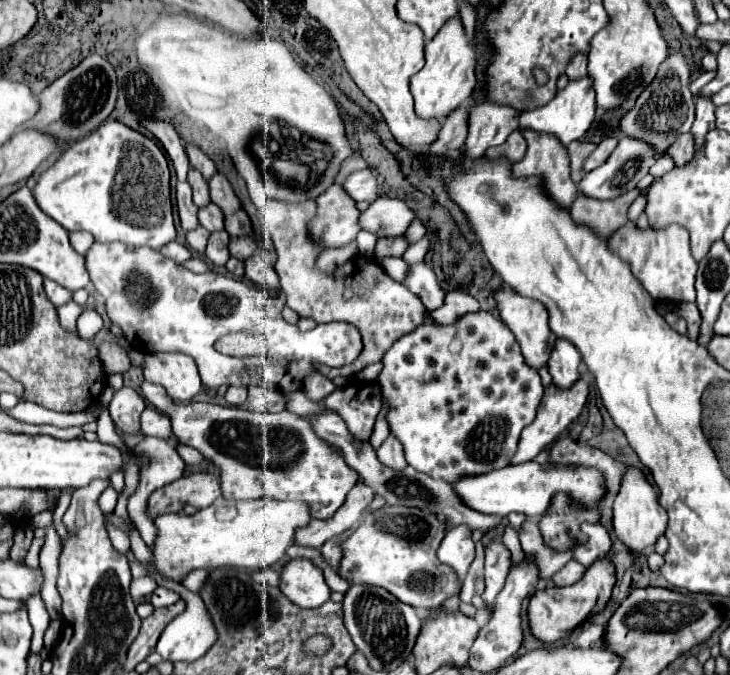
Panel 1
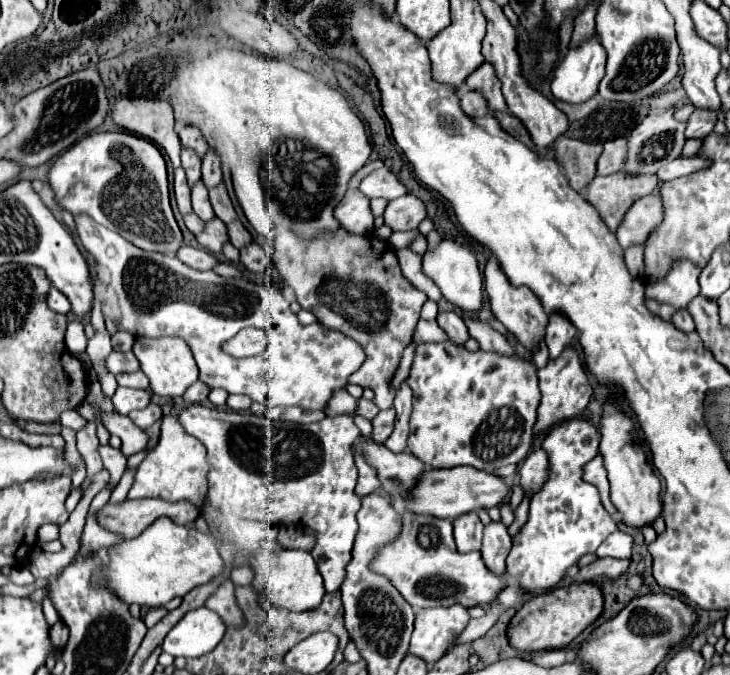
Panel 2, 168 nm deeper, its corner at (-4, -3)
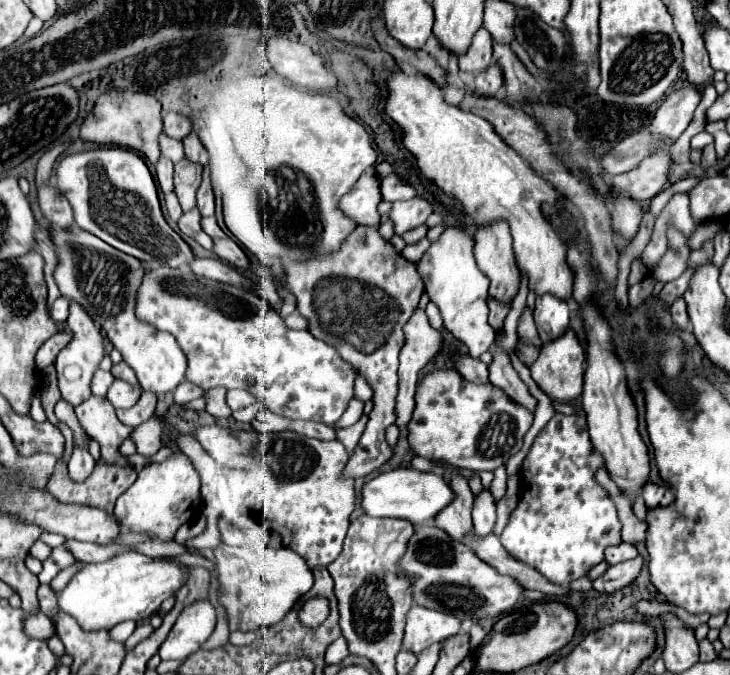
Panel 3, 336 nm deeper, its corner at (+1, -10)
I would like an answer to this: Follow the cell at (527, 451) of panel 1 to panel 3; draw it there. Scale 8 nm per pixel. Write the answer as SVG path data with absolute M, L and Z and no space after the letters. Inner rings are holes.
M568 329L562 337L554 339L552 343L542 347L542 353L538 357L538 361L530 367L532 371L532 379L536 381L536 385L550 397L550 399L562 399L564 403L572 403L574 399L578 399L582 395L582 387L584 387L584 351L574 335L572 329Z

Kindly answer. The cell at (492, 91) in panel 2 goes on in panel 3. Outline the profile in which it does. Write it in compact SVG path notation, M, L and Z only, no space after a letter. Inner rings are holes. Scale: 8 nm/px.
M484 29L476 33L476 39L472 41L472 47L468 49L468 55L460 59L460 71L478 75L486 71L492 65L492 35Z

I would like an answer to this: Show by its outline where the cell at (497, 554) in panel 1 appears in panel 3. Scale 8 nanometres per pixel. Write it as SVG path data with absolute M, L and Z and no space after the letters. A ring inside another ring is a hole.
M482 491L472 509L472 521L474 521L474 533L478 537L486 537L492 533L496 523L496 503L492 499L490 491Z

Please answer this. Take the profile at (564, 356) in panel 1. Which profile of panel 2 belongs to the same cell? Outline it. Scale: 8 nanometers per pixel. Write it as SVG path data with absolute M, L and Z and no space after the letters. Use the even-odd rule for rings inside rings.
M559 312L549 314L549 328L545 328L545 342L549 348L549 358L557 358L565 346L573 346L575 334L577 330L565 316L561 316Z

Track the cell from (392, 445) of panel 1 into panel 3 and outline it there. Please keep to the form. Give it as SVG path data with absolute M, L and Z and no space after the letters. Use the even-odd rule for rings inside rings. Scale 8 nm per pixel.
M422 309L414 311L412 319L408 321L408 325L404 327L406 333L406 345L404 351L400 353L400 369L398 369L398 397L396 397L396 427L402 429L408 425L412 411L414 411L414 391L416 391L416 383L418 383L418 373L420 369L442 349L442 337L436 329L430 327L428 317Z

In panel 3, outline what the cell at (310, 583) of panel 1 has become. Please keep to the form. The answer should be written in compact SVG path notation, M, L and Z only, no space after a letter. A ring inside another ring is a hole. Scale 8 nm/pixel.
M218 545L214 555L224 589L220 603L226 607L230 631L254 631L258 627L268 627L282 621L284 615L296 605L296 601L304 597L314 585L312 569L288 547L250 549Z

